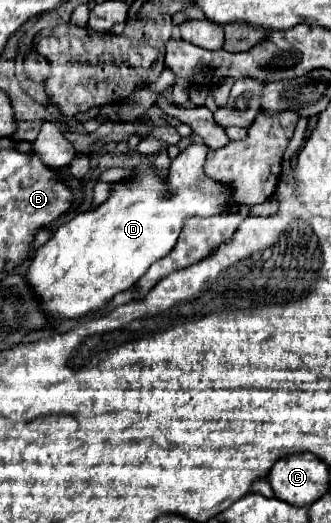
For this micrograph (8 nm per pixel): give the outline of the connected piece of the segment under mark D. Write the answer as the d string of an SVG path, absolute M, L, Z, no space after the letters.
M190 144L182 154L178 154L172 160L168 180L160 180L154 174L152 162L144 158L142 164L134 168L134 176L130 180L112 186L110 198L104 204L74 216L70 222L60 226L44 246L36 250L24 278L26 282L30 282L34 294L42 298L42 306L46 314L50 314L50 318L54 318L58 326L64 320L76 320L86 314L102 310L118 292L124 292L134 282L138 282L152 262L166 256L174 248L178 234L182 230L182 220L194 216L202 216L202 218L216 216L226 210L230 202L230 190L228 186L204 176L206 152L208 148L204 144Z

